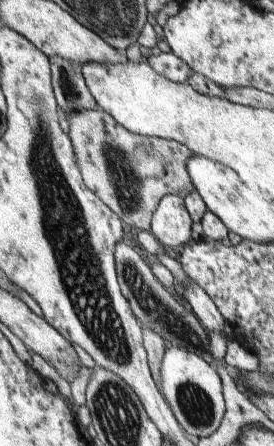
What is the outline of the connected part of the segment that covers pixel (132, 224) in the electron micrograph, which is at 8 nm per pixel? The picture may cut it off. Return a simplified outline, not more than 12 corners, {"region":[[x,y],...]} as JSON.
{"region":[[100,107],[67,117],[85,184],[150,231],[165,195],[195,191],[185,145]]}

